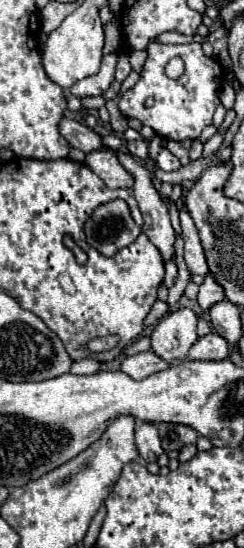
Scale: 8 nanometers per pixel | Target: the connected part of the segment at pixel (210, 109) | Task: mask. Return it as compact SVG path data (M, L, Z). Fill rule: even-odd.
M151 39L147 47L147 59L141 71L141 79L135 83L133 89L129 89L121 101L119 111L125 117L135 117L143 125L149 125L157 135L165 139L185 141L195 139L201 135L201 131L211 125L213 113L219 105L219 79L223 75L221 65L215 59L209 59L201 51L201 43L185 43L185 45L163 45L157 39ZM171 57L183 57L185 61L185 73L179 79L169 79L165 75L165 65L171 61ZM153 97L155 103L151 107L145 107L145 99Z

